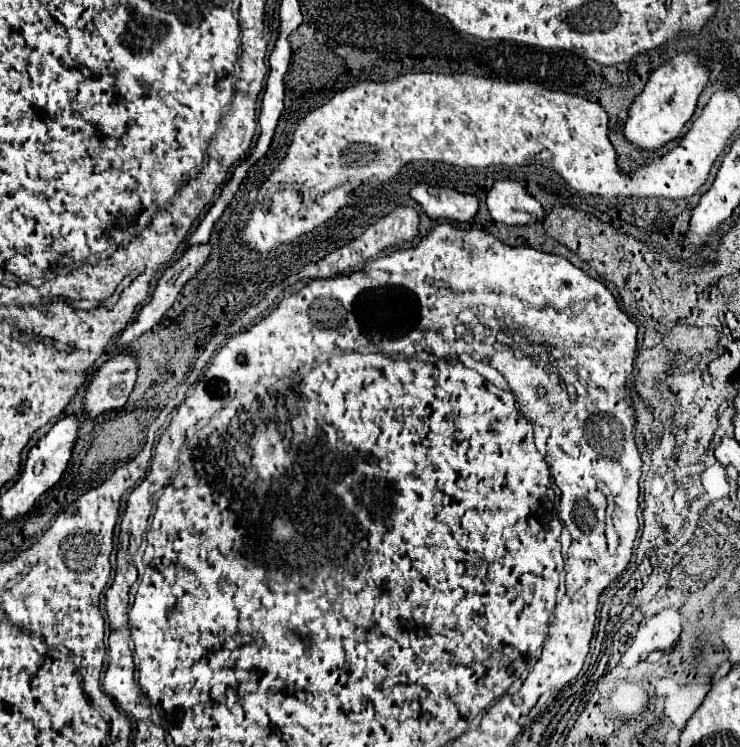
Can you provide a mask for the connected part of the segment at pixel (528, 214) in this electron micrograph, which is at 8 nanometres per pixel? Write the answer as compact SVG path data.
M496 181L486 203L490 217L504 225L532 225L544 217L542 205L516 181Z

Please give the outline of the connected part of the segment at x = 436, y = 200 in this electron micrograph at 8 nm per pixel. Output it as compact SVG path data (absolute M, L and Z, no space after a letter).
M418 185L410 191L410 197L420 203L422 211L434 219L446 221L470 221L478 211L478 199L474 195L464 195L446 187Z

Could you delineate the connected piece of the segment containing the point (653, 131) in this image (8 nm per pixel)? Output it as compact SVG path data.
M678 53L666 65L658 67L650 75L642 93L632 101L628 109L628 119L624 123L626 141L642 151L654 151L666 145L668 141L676 139L686 121L690 121L696 109L696 101L706 83L708 83L708 69L702 63L696 63L696 55Z

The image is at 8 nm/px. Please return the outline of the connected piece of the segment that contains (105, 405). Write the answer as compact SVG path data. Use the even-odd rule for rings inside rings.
M118 353L96 369L90 383L86 385L82 411L88 419L100 413L120 409L136 381L136 357Z

